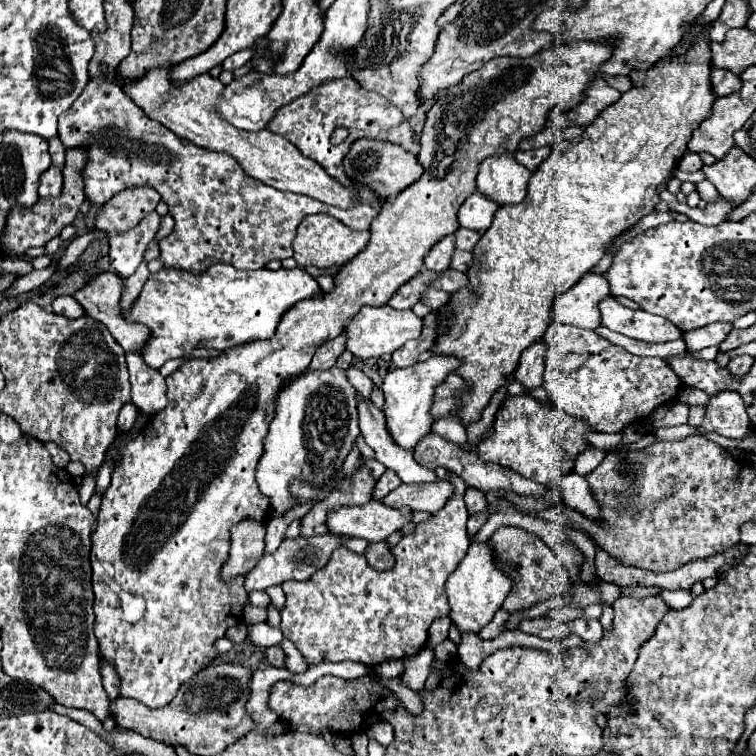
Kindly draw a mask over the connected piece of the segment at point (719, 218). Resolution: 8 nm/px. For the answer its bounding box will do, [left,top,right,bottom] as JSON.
[662,195,736,225]

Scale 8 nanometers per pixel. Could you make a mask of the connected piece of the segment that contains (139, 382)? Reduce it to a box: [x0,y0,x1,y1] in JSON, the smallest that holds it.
[128,353,166,415]

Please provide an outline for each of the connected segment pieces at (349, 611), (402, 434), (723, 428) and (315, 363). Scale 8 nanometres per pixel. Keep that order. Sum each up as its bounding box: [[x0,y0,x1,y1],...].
[[280,473,470,665],[382,355,462,449],[700,391,750,439],[310,333,346,369]]

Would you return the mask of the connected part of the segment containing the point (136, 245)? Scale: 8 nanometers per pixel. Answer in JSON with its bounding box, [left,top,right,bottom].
[110,211,160,279]

